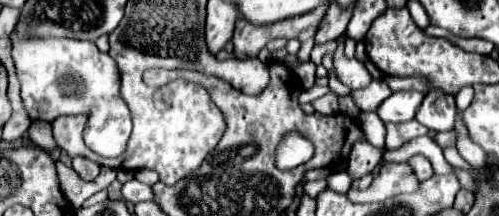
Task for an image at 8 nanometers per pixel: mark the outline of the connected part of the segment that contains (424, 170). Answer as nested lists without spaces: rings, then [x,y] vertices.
[[[414,155],[414,157],[408,161],[408,165],[410,165],[412,171],[416,173],[418,181],[424,181],[424,179],[428,179],[428,177],[434,175],[432,165],[430,165],[430,161],[428,161],[424,155]]]

